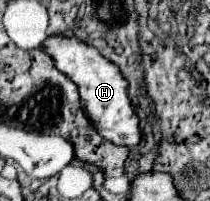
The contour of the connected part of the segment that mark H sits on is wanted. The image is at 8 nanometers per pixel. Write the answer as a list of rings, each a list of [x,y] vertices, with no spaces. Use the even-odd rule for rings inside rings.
[[[65,35],[47,37],[41,45],[41,51],[47,53],[55,61],[55,67],[79,87],[81,105],[87,109],[87,115],[101,137],[115,145],[127,147],[141,143],[139,117],[135,115],[135,107],[131,107],[131,99],[127,99],[127,79],[119,75],[119,67],[115,67],[115,63],[103,59],[95,47],[87,47],[85,43],[79,43],[79,39],[67,39]]]

